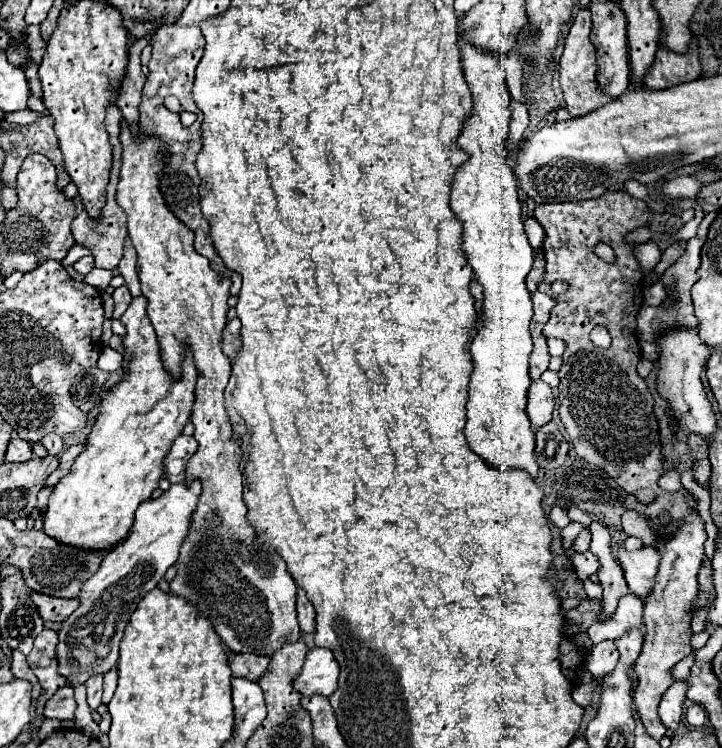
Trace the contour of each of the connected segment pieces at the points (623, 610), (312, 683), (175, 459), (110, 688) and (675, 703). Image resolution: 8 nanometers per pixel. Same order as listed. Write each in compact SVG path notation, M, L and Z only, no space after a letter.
M626 594L626 598L620 598L616 612L606 622L594 622L588 628L588 634L594 644L608 638L612 640L622 638L622 634L626 634L628 630L644 626L642 612L644 612L644 602L634 594Z
M310 648L302 666L302 672L294 678L292 686L300 694L328 696L338 686L338 662L328 648Z
M178 436L164 459L164 476L172 483L181 483L185 480L186 463L196 452L198 444L194 436Z
M112 668L112 670L108 670L106 674L104 674L104 704L108 704L110 700L112 700L112 694L114 694L114 690L116 690L116 678L118 678L118 672L116 672L116 668Z
M676 680L668 692L662 696L662 702L658 706L658 714L664 720L664 726L676 730L678 722L682 718L684 712L684 702L686 702L686 690L688 690L688 682L686 680Z

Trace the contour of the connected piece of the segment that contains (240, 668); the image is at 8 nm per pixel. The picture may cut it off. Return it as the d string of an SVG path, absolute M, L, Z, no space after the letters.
M228 652L228 666L232 670L232 676L250 678L256 682L262 676L262 670L266 670L266 656Z

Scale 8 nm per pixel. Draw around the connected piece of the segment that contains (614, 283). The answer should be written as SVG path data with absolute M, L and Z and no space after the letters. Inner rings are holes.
M606 190L600 198L584 202L564 204L538 204L534 218L544 226L544 258L546 274L538 286L540 292L554 298L556 306L544 326L544 336L554 336L566 342L560 374L560 420L568 432L568 438L580 458L606 470L628 494L642 488L656 492L656 500L642 504L636 498L628 498L626 506L638 510L650 520L650 526L662 540L672 536L682 518L694 506L694 500L680 492L662 492L658 478L664 472L664 460L658 440L658 422L654 418L654 400L646 382L638 376L636 364L640 360L640 346L636 340L636 316L642 306L642 270L632 254L632 246L624 242L624 236L638 226L648 226L652 214L648 204L632 198L624 190ZM604 242L612 246L616 260L604 262L594 254L594 246ZM554 280L566 280L570 290L566 294L554 294L550 284ZM596 326L606 326L612 336L608 350L596 348L590 342L590 332Z

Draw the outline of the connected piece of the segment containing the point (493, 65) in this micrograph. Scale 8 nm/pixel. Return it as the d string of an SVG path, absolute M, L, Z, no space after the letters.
M462 36L460 54L464 78L472 90L472 112L466 118L456 144L460 150L466 150L470 158L454 176L450 208L462 224L462 252L484 290L480 312L482 326L470 346L472 374L464 432L470 448L488 464L500 464L500 468L524 468L528 474L536 476L535 433L526 418L526 394L532 382L528 376L528 356L532 352L528 330L532 320L532 300L526 288L526 276L532 270L534 250L524 232L516 178L504 152L510 124L510 90L494 52L482 50Z

